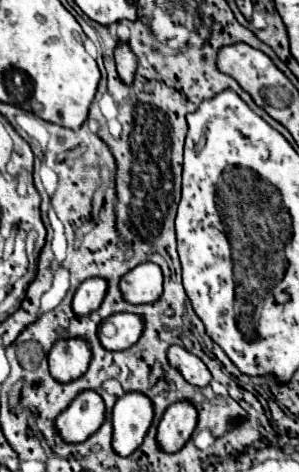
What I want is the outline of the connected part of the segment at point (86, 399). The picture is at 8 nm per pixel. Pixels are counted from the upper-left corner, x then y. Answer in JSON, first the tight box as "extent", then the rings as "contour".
{"extent":[54,391,104,443],"contour":[[[84,391],[78,395],[68,409],[64,409],[54,427],[66,443],[82,443],[94,435],[104,423],[104,403],[102,397],[94,391]]]}

